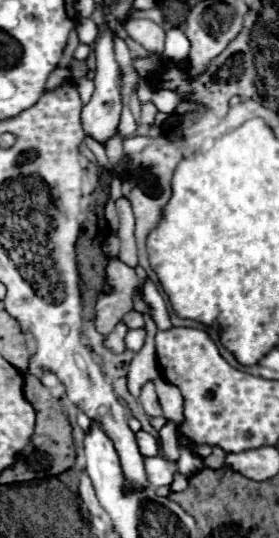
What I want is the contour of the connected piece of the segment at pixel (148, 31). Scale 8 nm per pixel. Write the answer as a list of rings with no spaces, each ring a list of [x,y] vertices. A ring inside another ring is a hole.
[[[130,20],[126,24],[126,32],[152,54],[160,54],[164,50],[164,28],[152,20]]]

